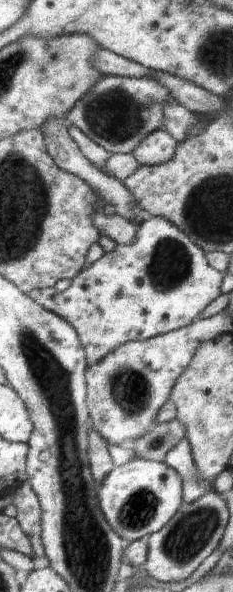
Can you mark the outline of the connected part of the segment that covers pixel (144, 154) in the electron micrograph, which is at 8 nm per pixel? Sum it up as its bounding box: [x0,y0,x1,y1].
[131,129,177,166]

